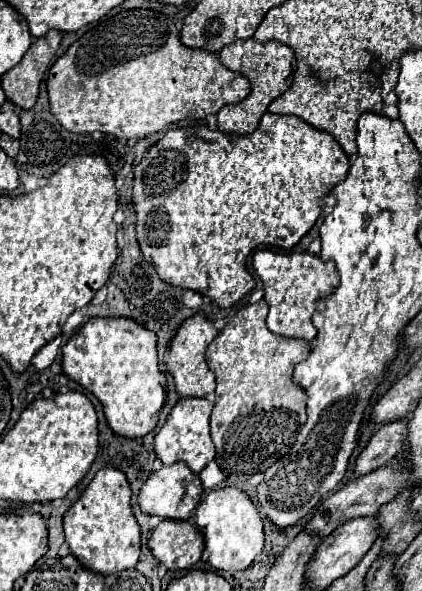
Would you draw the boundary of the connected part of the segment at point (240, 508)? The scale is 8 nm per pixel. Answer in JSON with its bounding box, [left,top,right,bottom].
[194,488,264,570]

